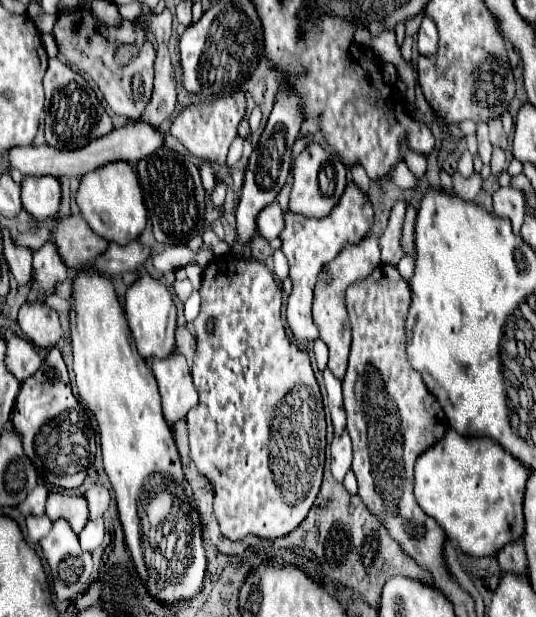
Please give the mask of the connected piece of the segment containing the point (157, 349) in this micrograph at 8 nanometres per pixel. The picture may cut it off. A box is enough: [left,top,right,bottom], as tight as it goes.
[124,273,176,359]

